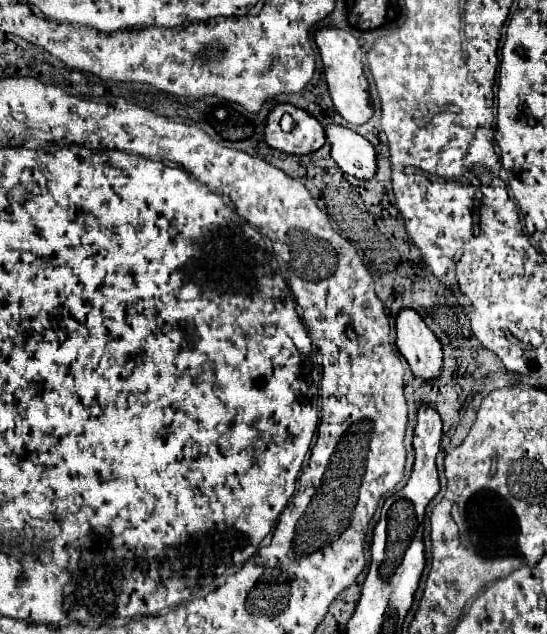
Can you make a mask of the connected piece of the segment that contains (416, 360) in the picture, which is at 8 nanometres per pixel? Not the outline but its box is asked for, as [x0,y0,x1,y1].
[396,308,442,380]

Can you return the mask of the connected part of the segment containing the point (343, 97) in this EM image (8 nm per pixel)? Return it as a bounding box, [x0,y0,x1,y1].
[314,26,372,124]

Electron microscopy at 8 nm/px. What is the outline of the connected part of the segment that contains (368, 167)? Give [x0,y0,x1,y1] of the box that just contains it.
[324,124,376,178]

